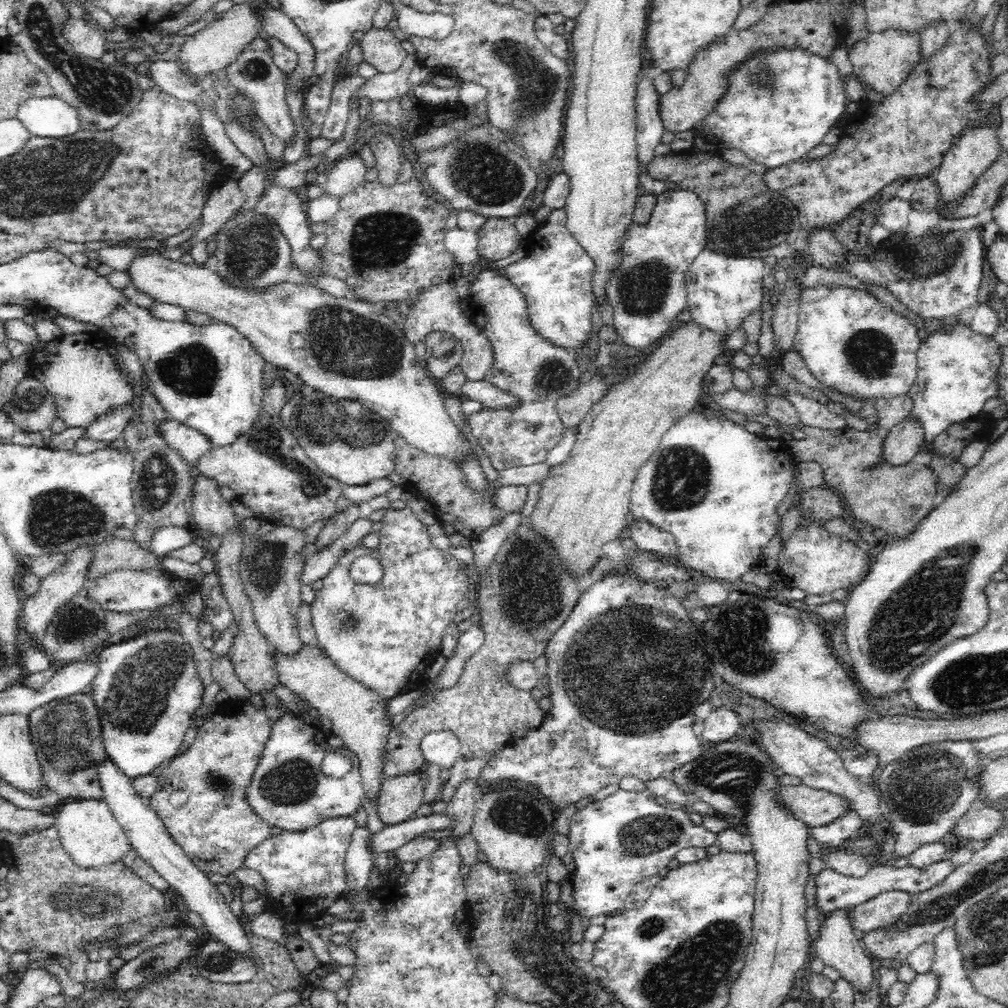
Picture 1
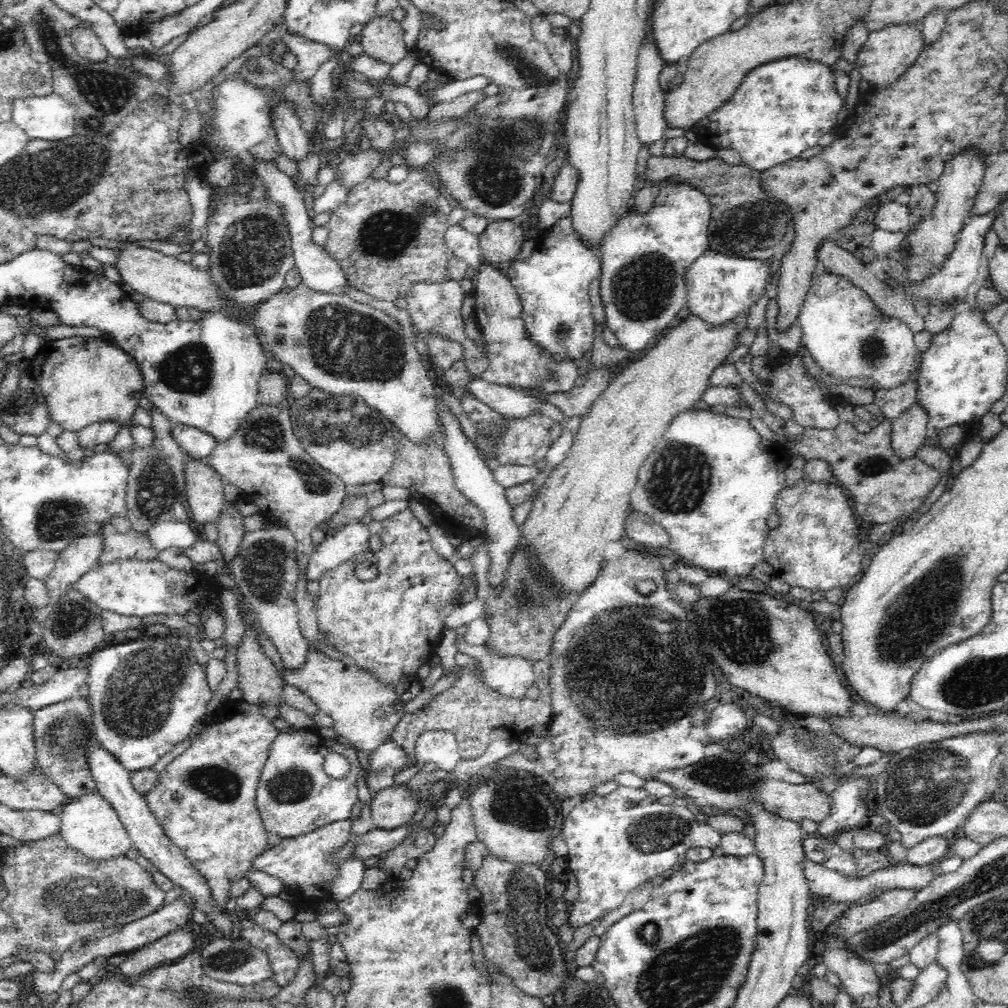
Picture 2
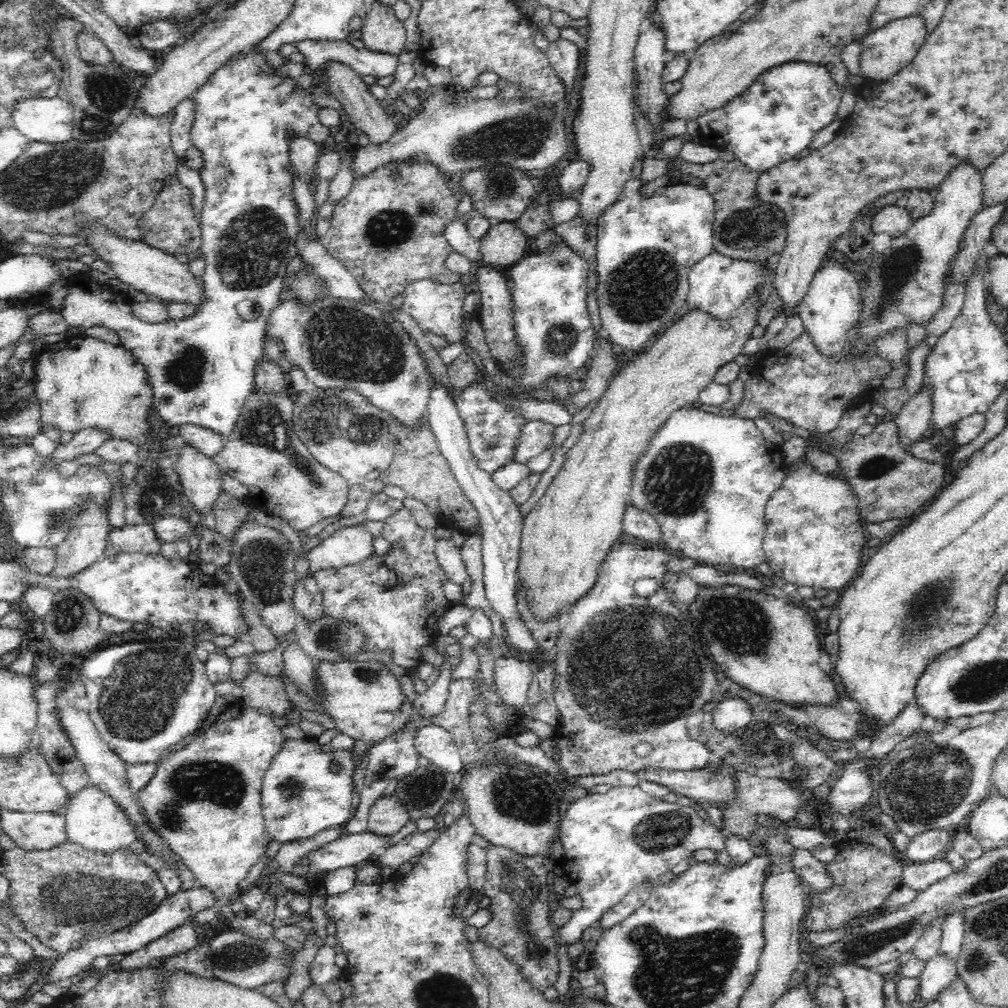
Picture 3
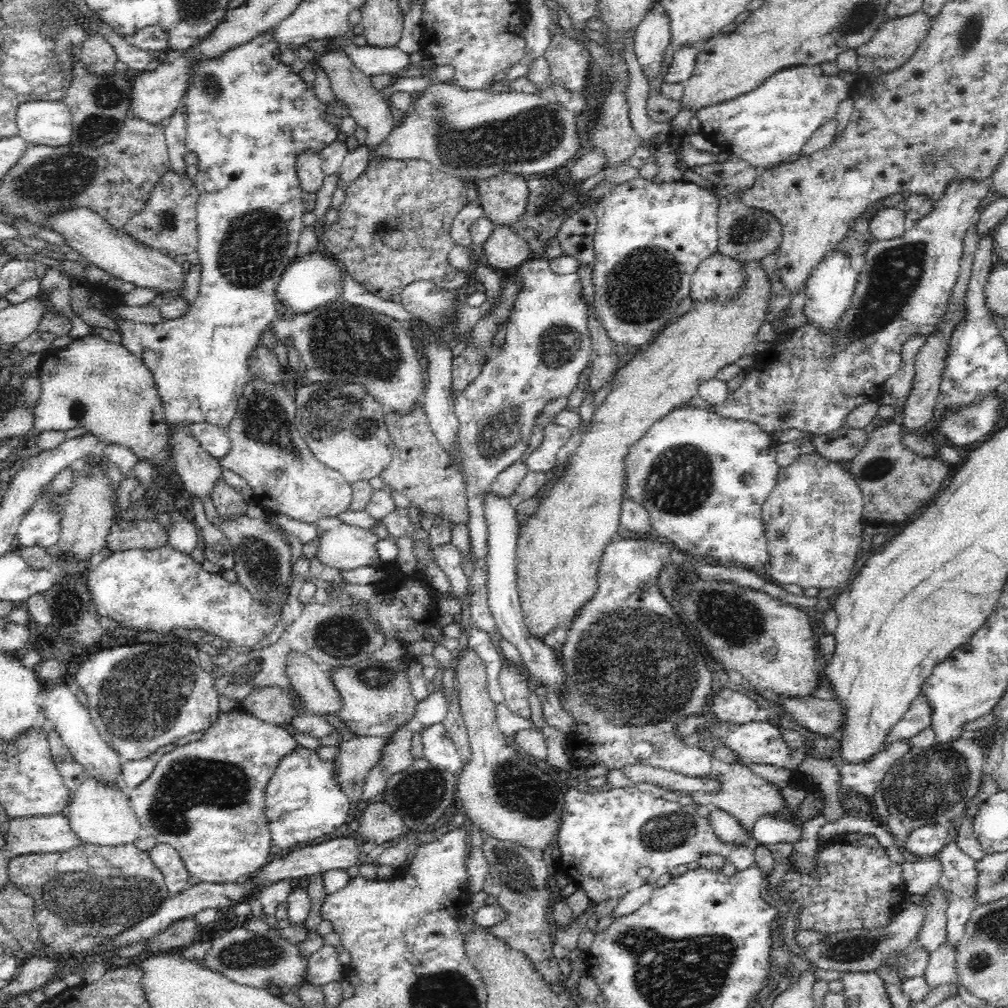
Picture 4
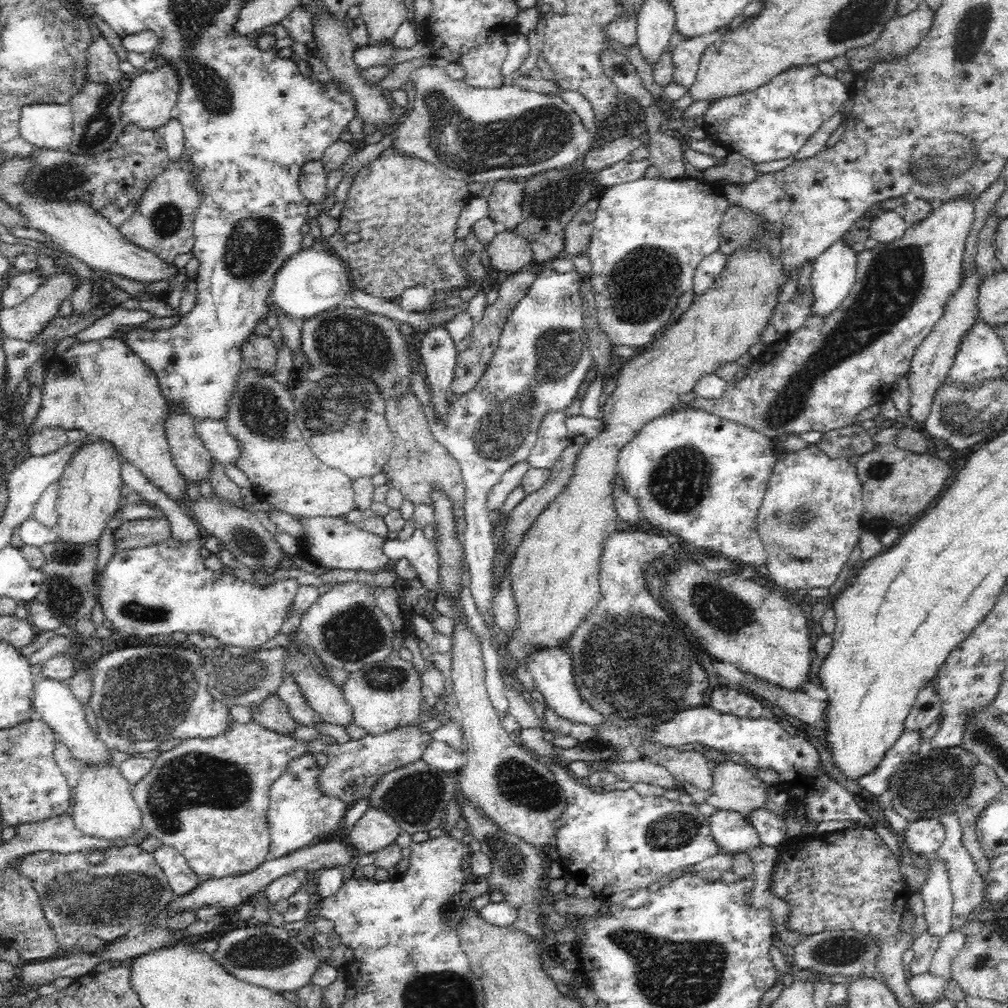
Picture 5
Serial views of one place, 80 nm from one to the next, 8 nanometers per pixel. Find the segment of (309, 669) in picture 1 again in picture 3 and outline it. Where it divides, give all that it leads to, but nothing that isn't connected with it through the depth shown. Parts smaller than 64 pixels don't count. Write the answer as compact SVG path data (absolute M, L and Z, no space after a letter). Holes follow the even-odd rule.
M344 661L317 663L322 689L326 694L325 712L329 714L340 733L355 740L364 739L378 744L398 729L405 727L415 713L413 702L404 694L398 676L382 661Z

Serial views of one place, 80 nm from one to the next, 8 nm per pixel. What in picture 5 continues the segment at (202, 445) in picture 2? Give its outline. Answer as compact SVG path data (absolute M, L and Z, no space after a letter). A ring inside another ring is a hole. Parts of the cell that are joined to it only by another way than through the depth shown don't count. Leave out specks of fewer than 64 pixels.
M205 418L197 421L197 431L213 459L234 465L243 454L243 444L228 430L225 419Z

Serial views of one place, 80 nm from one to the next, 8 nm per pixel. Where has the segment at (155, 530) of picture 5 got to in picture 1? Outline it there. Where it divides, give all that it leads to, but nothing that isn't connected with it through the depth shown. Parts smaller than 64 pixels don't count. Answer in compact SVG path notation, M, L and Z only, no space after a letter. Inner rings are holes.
M108 535L102 542L94 546L94 560L86 578L93 579L116 567L150 568L160 564L160 557L131 538L117 538Z

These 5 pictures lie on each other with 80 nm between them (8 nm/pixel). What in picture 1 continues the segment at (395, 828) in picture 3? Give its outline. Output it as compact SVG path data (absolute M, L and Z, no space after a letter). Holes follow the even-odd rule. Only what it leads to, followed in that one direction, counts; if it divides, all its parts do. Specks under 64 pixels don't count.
M413 771L383 780L376 800L376 816L385 826L409 822L424 802L422 773Z

